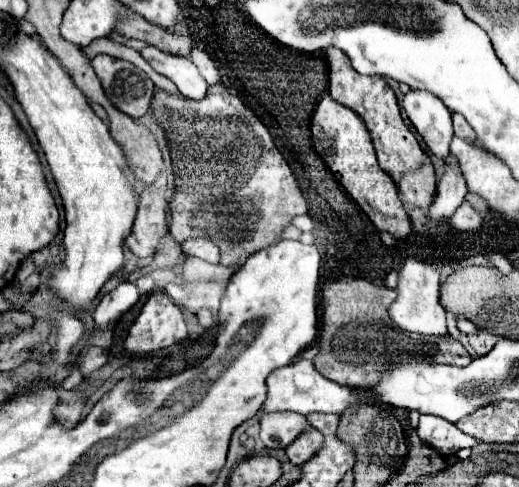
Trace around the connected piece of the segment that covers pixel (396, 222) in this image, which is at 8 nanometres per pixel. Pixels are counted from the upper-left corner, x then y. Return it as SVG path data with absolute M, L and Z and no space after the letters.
M324 94L312 116L312 142L316 152L328 164L332 174L340 180L346 192L358 202L358 206L368 214L378 230L390 232L394 238L406 238L412 232L412 220L402 206L398 196L398 186L388 172L378 164L370 132L364 120L350 108L332 100L330 94Z

